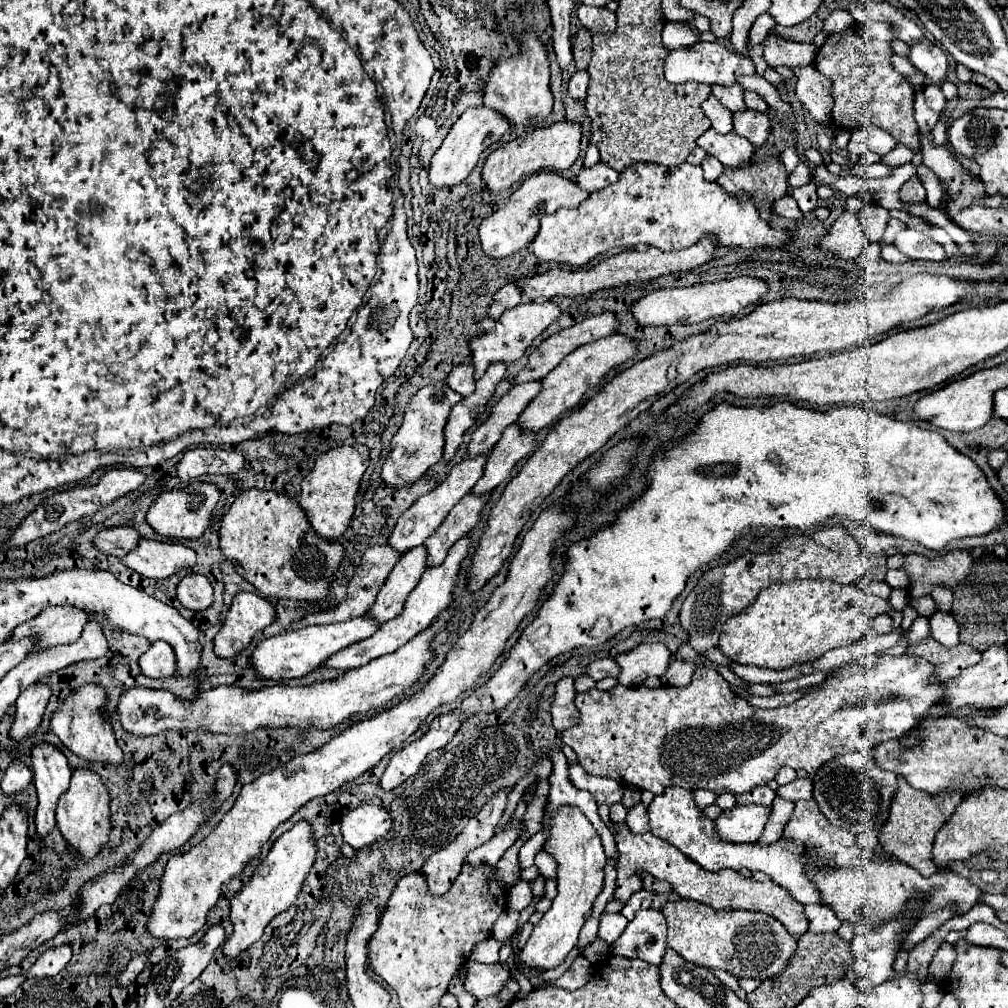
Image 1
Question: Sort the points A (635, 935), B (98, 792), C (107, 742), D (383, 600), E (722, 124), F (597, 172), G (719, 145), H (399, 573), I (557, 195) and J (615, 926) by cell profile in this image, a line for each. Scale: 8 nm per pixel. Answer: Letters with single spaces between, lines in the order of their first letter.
A
B
C
D H
E
F
G
I
J

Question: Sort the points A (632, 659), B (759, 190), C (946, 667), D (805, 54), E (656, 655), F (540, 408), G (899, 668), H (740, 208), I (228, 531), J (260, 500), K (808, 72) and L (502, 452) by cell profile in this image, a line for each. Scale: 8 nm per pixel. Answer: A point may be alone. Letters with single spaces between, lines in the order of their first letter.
A E
B
C
D
F
G
H
I J
K
L

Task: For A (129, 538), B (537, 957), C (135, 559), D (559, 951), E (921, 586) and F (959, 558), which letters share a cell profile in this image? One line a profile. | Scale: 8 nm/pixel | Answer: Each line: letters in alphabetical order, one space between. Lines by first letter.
A
B D
C
E F

